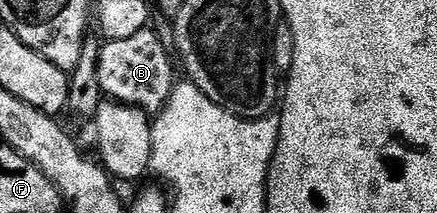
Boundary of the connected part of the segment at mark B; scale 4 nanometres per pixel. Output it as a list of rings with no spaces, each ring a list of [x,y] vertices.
[[[154,30],[132,34],[130,38],[108,40],[108,44],[104,43],[99,50],[97,78],[104,97],[108,101],[116,100],[119,104],[104,102],[95,111],[93,123],[95,148],[99,151],[97,160],[108,176],[116,181],[139,180],[143,175],[148,175],[151,166],[152,117],[143,112],[160,112],[167,105],[169,94],[175,89],[177,77],[171,65],[172,53]]]

